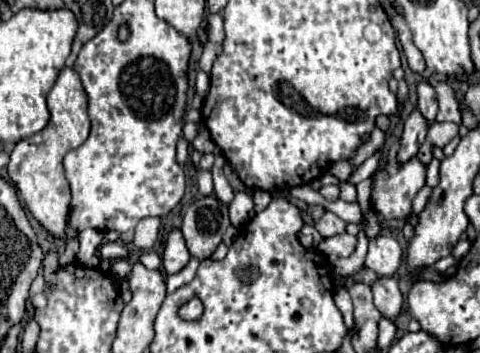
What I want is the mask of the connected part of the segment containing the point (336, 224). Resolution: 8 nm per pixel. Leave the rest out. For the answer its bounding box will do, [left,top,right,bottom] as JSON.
[304,212,346,238]

